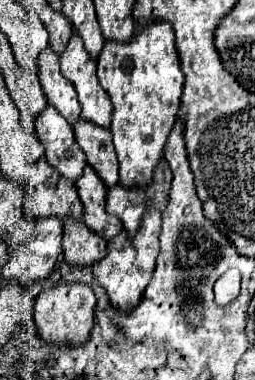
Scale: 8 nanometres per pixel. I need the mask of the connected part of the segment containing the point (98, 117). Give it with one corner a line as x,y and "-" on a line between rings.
77,34
69,40
69,46
59,60
61,60
61,74
67,80
71,80
77,90
79,104
81,104
81,118
101,128
109,128
111,112
113,112
111,100
101,90
95,74
97,64
91,60

